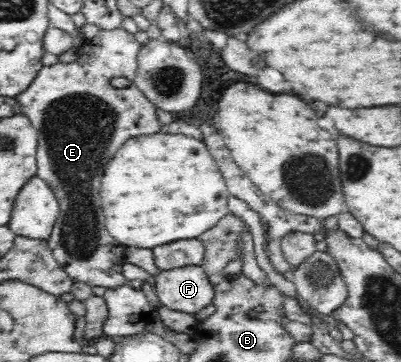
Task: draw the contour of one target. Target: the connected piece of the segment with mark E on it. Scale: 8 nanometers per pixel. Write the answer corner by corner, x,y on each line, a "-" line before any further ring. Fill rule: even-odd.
121,25
112,29
99,29
85,46
75,49
76,60
68,64
58,61
49,66
43,65
35,82
23,94
16,96
23,103
23,114
29,117
37,131
37,175
52,187
59,202
60,211
47,240
49,248
73,282
85,282
92,287
107,288
126,281
121,273
121,267
126,262
125,246
121,242
113,242
113,238
105,230
105,218
99,198
103,170
123,142
164,130
155,114
157,108
146,100
134,83
140,45
134,34
-
115,78
123,78
125,82
114,83

